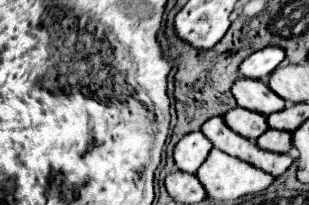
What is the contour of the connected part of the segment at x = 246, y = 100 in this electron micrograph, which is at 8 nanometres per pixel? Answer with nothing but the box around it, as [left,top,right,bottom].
[231,80,285,116]

